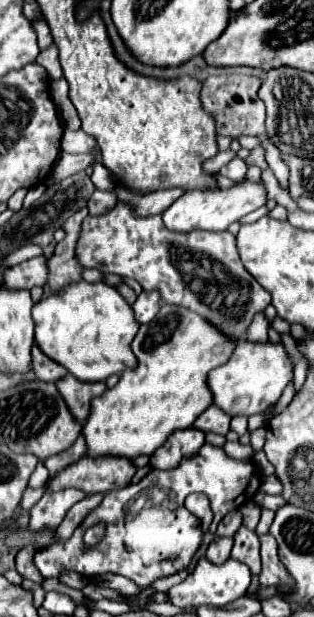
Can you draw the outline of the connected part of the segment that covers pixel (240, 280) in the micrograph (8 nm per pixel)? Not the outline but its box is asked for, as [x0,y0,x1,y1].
[76,202,270,342]

